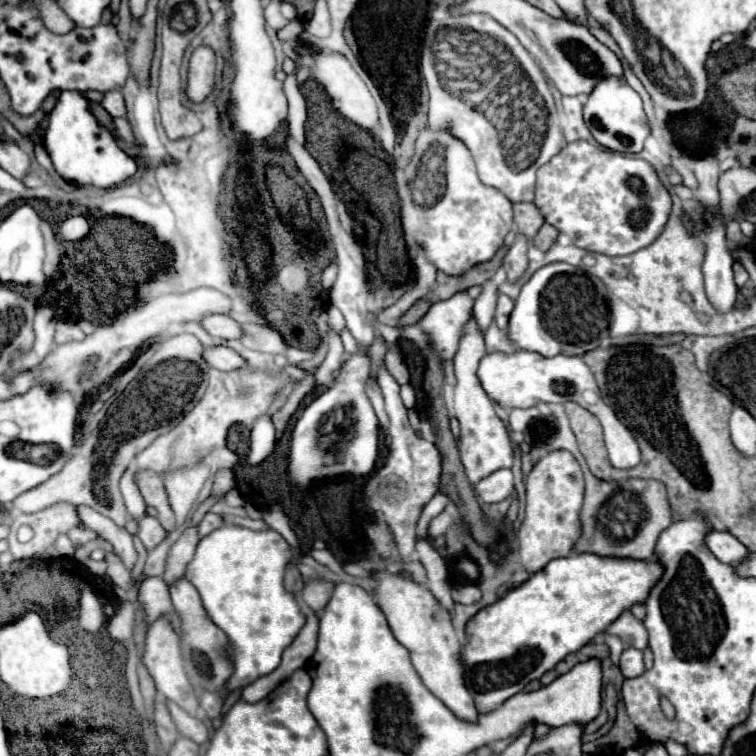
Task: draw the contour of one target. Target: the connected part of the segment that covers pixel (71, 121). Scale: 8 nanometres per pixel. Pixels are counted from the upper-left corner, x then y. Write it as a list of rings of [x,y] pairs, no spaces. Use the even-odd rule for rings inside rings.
[[[66,90],[60,94],[54,110],[48,116],[44,148],[52,160],[54,170],[64,180],[82,186],[112,188],[138,172],[136,160],[118,146],[114,134],[108,128],[100,126],[100,122],[90,110],[88,98],[80,90]]]

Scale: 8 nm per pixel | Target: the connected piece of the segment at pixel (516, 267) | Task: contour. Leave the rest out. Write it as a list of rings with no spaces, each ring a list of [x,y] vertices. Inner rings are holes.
[[[520,236],[516,238],[516,242],[510,246],[508,254],[504,256],[504,270],[508,274],[508,282],[516,282],[528,266],[528,258],[526,258],[526,250],[528,250],[528,242]]]

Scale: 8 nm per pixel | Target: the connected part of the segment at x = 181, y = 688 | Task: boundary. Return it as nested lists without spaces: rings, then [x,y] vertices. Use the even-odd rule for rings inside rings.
[[[158,618],[150,630],[148,630],[148,636],[146,636],[146,650],[144,650],[144,656],[142,656],[148,672],[152,674],[154,682],[156,682],[156,690],[160,694],[164,694],[168,700],[176,702],[180,708],[184,708],[188,714],[196,714],[198,710],[198,696],[186,676],[186,670],[182,666],[182,652],[180,652],[180,638],[178,634],[174,632],[174,628],[170,626],[170,622],[166,618]]]

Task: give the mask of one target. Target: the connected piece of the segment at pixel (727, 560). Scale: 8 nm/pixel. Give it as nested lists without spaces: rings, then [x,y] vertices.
[[[708,532],[706,544],[720,562],[730,566],[738,566],[742,558],[750,556],[750,550],[742,542],[738,542],[730,532]]]

